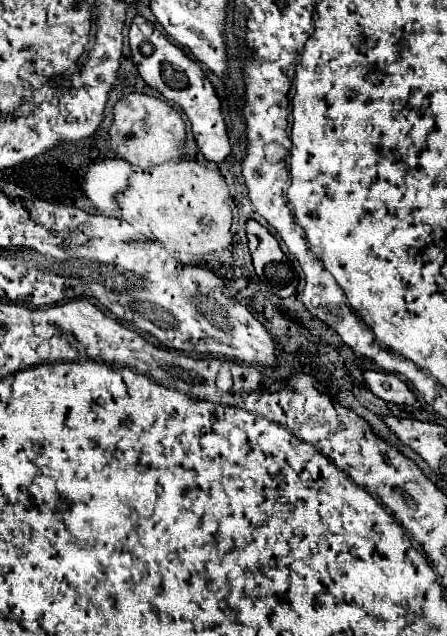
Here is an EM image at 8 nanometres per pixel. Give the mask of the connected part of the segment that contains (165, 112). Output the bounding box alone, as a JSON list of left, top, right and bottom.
[110,92,186,168]

